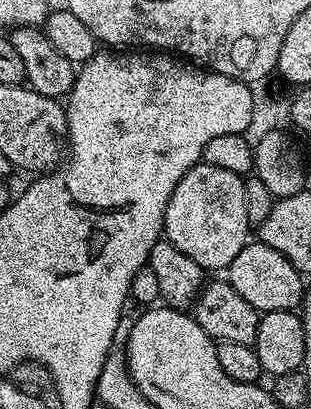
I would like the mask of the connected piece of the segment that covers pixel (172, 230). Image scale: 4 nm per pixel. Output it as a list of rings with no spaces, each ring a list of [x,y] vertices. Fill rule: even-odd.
[[[201,161],[178,181],[166,205],[162,235],[167,242],[182,249],[186,257],[198,261],[200,267],[227,269],[230,261],[250,242],[248,230],[244,179],[230,173],[230,169],[218,169],[218,165]]]

